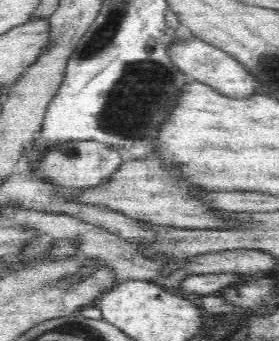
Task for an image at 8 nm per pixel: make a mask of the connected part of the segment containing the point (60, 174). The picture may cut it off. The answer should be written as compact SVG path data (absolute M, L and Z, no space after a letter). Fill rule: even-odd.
M80 140L79 143L59 144L54 150L48 150L38 164L35 176L61 187L84 189L95 187L111 179L122 166L122 156L112 147L94 140Z

